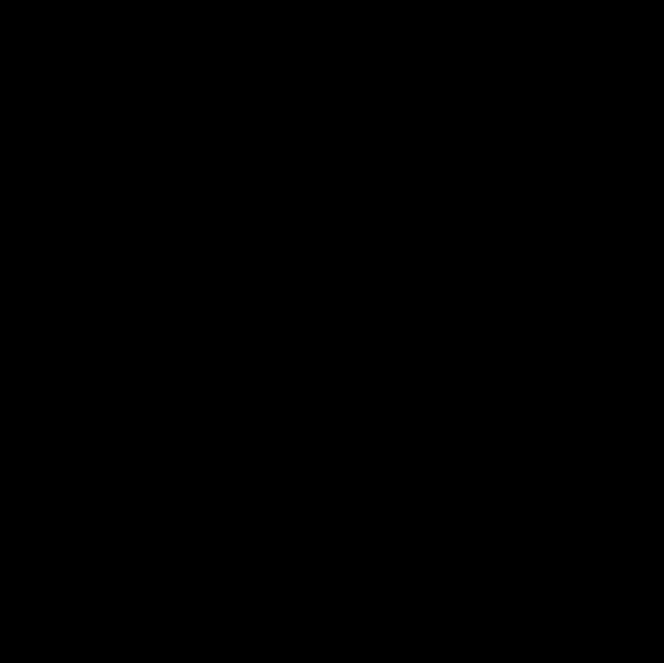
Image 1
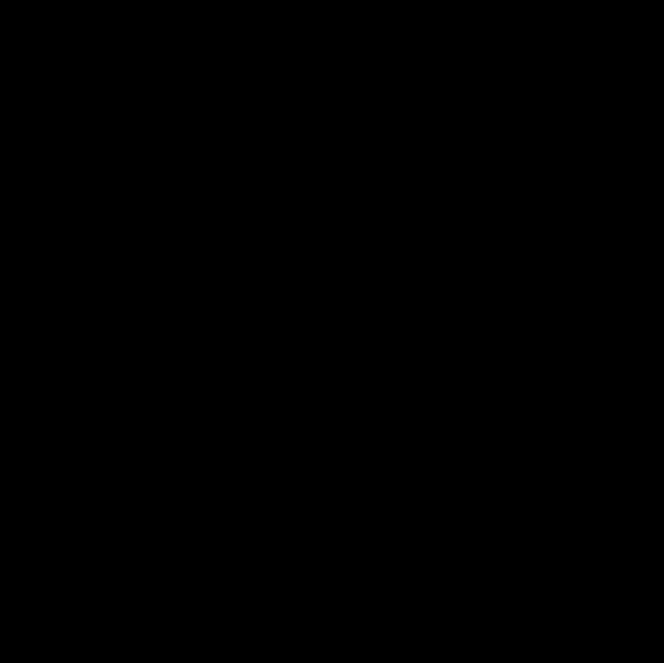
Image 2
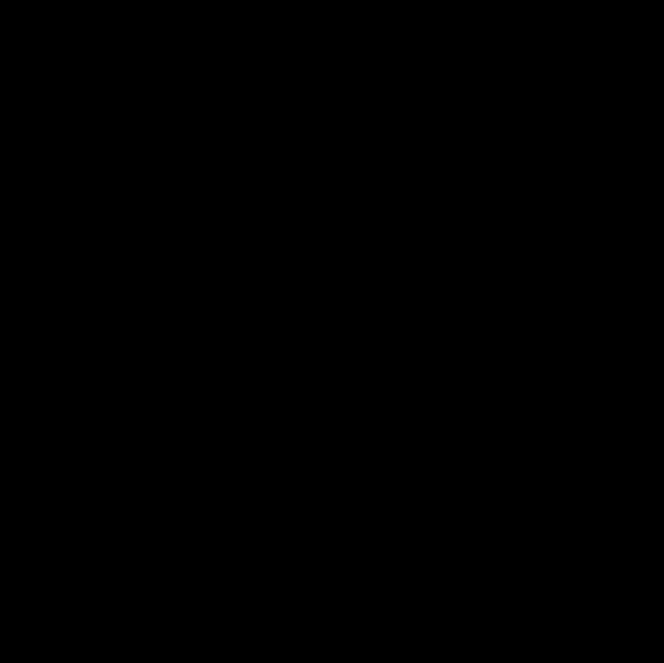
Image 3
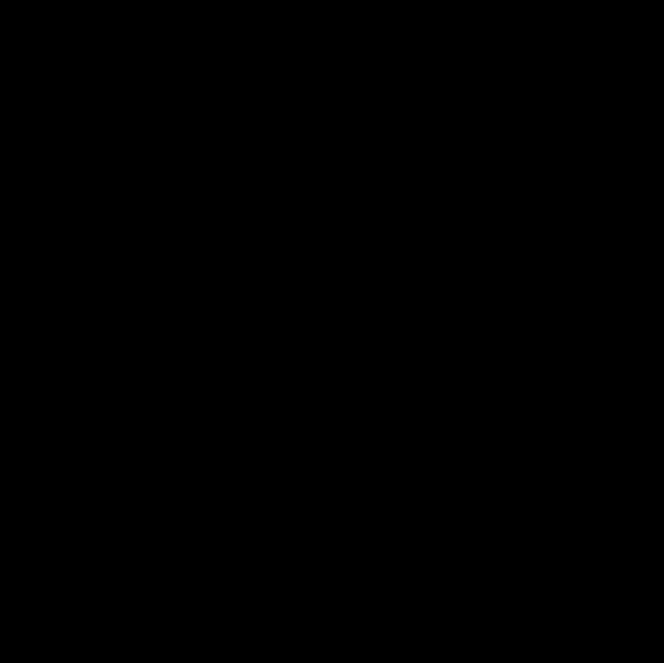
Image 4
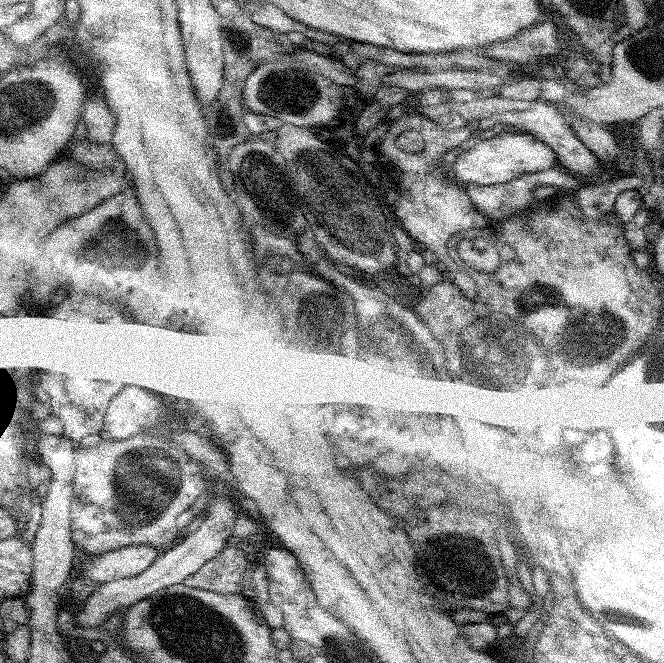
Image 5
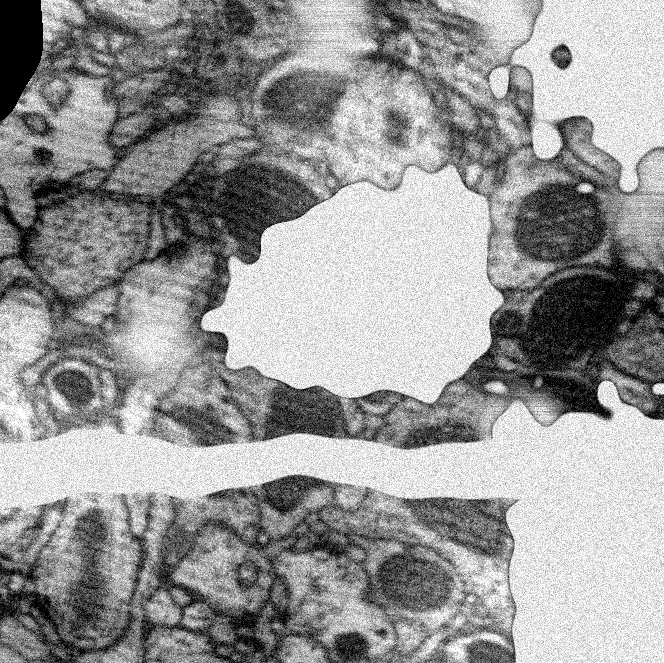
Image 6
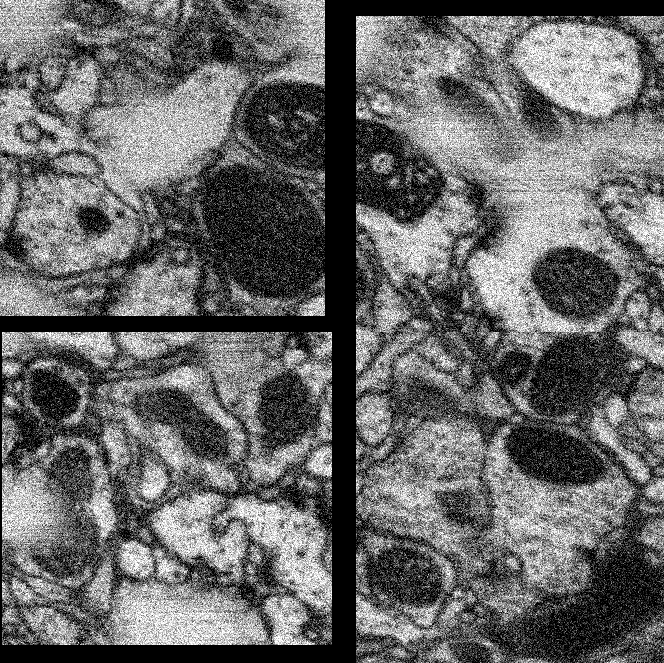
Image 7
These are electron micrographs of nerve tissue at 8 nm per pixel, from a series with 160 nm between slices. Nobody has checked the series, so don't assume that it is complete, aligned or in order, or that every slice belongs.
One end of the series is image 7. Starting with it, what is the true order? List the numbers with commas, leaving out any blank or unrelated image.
7, 6, 5

